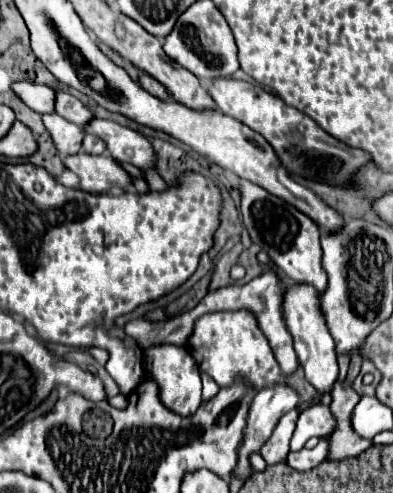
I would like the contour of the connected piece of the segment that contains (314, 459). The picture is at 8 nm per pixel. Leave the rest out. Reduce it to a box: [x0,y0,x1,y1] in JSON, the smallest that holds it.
[287,438,329,470]

